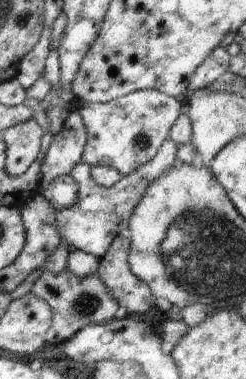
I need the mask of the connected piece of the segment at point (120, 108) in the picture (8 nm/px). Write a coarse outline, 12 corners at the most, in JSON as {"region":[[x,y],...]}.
{"region":[[175,97],[81,103],[82,161],[130,175],[170,138]]}

